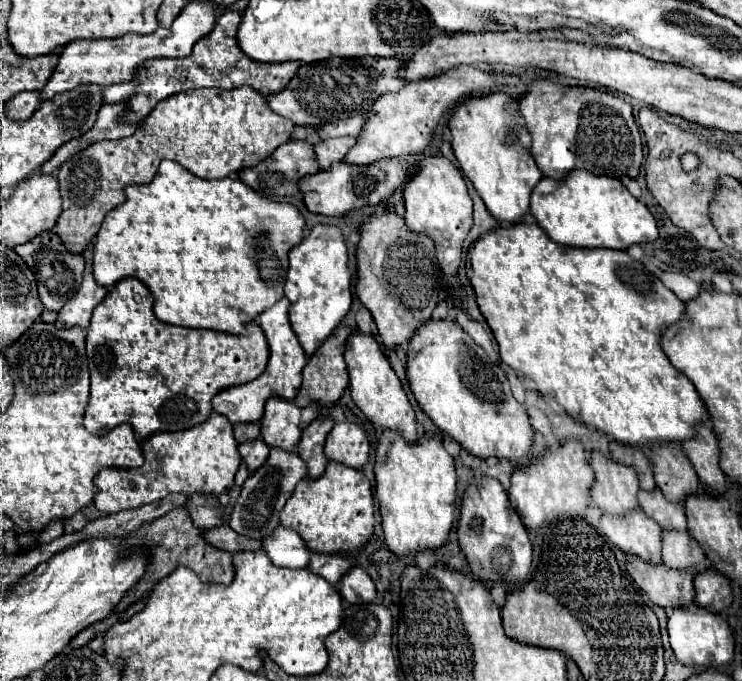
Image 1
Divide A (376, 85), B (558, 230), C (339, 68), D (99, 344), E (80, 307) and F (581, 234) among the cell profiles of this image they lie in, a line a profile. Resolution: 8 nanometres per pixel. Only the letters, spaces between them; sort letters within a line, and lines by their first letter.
A C
B F
D
E

